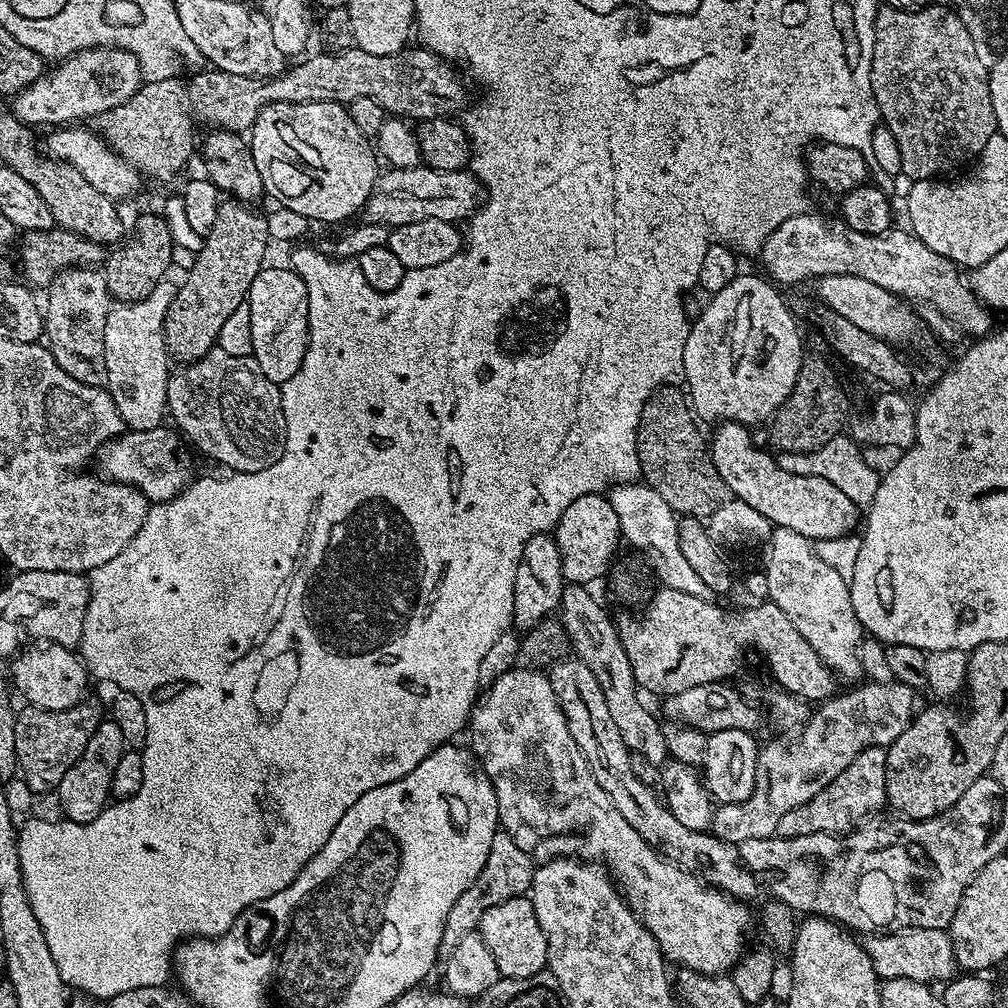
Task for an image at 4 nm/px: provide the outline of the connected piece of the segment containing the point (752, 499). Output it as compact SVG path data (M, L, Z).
M723 421L715 428L717 430L710 438L709 452L718 474L722 474L722 482L726 482L735 499L746 502L746 506L754 506L754 510L758 510L758 514L762 514L762 518L766 518L769 524L777 528L794 530L795 533L802 534L807 540L813 542L836 540L839 536L848 536L855 528L857 531L861 527L861 505L846 498L846 494L842 494L842 490L838 490L834 482L826 482L826 478L790 474L782 470L779 459L773 453L770 455L758 448L749 434L751 431L743 424Z

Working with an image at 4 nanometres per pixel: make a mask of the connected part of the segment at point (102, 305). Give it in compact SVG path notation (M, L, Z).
M73 266L63 268L51 284L47 285L48 305L43 305L44 336L47 347L52 349L54 358L66 374L78 378L83 384L97 386L107 385L106 357L105 357L105 325L108 311L113 307L114 301L108 287L103 271L92 266Z

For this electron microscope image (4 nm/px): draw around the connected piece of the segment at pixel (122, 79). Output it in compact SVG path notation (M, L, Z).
M92 48L75 52L67 59L61 59L56 69L45 71L40 79L26 86L21 92L11 97L10 110L29 126L36 124L52 124L48 126L72 126L77 122L88 122L101 116L106 110L114 110L114 106L122 106L140 89L142 83L138 58L124 49Z

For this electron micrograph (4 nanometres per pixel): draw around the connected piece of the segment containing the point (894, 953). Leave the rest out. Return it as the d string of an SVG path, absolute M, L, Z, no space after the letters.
M901 928L898 932L872 934L863 941L881 981L890 978L914 978L914 982L931 985L932 980L947 982L957 971L952 940L943 928Z

